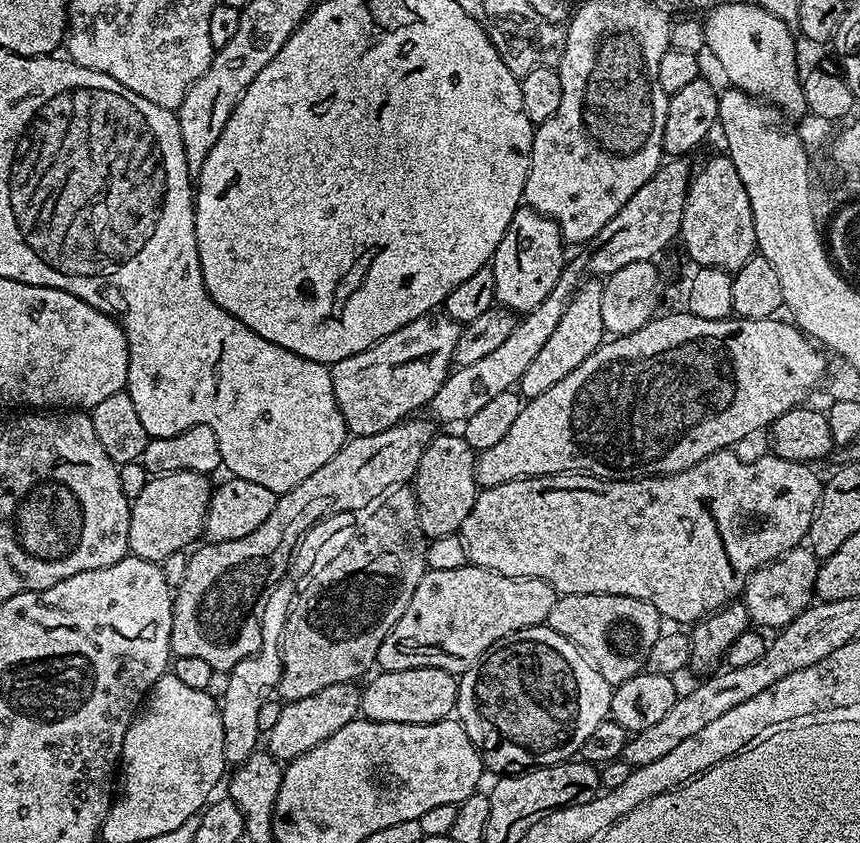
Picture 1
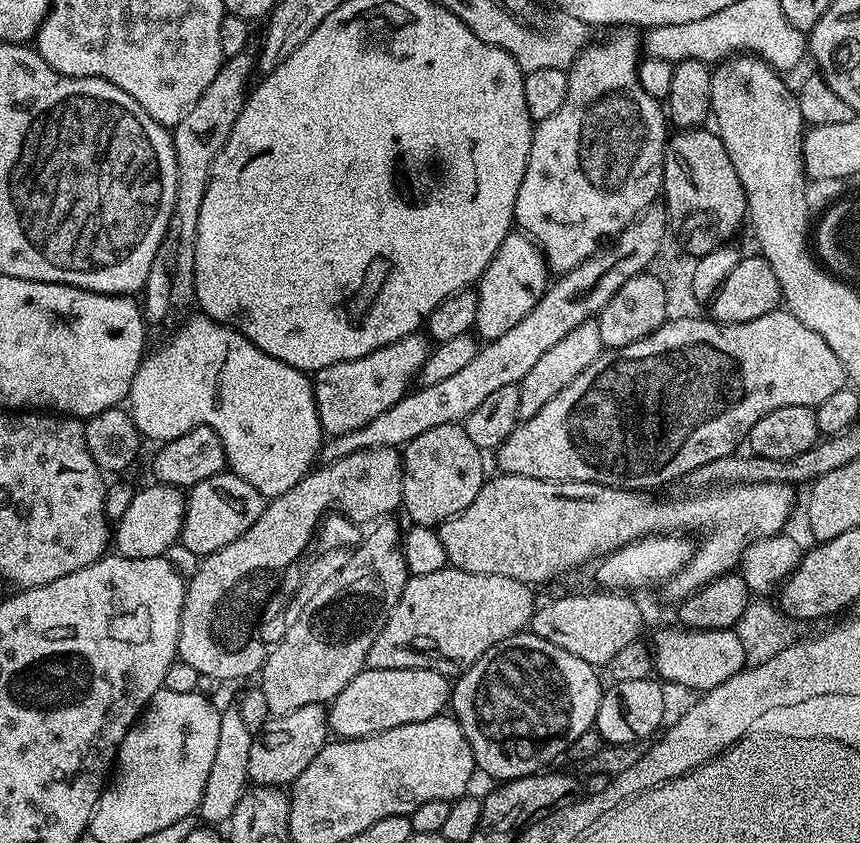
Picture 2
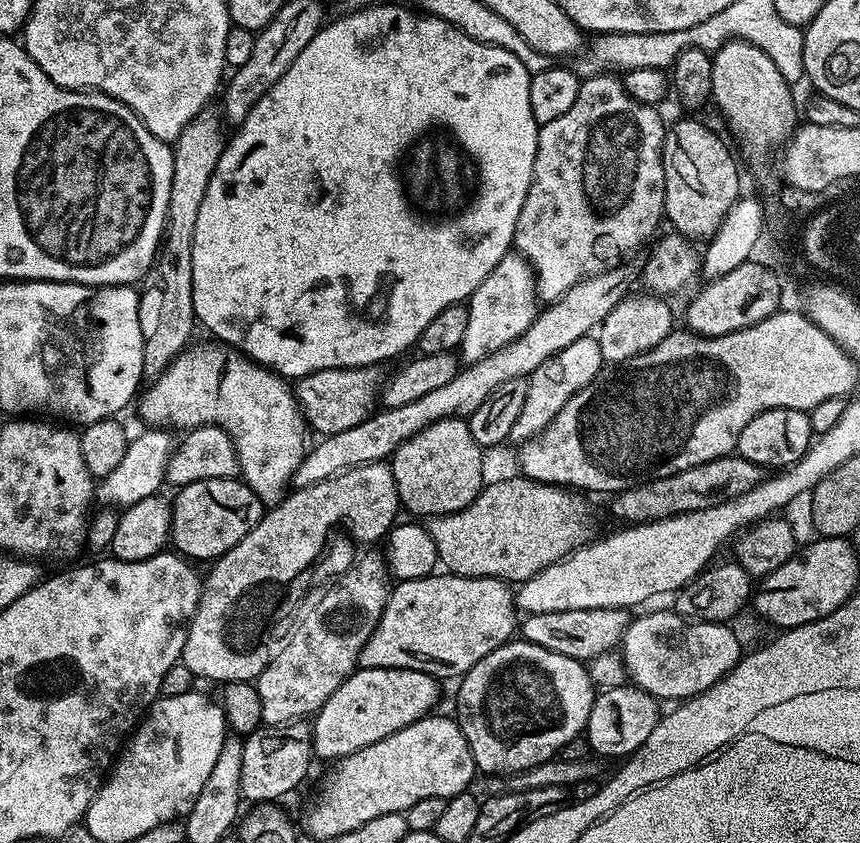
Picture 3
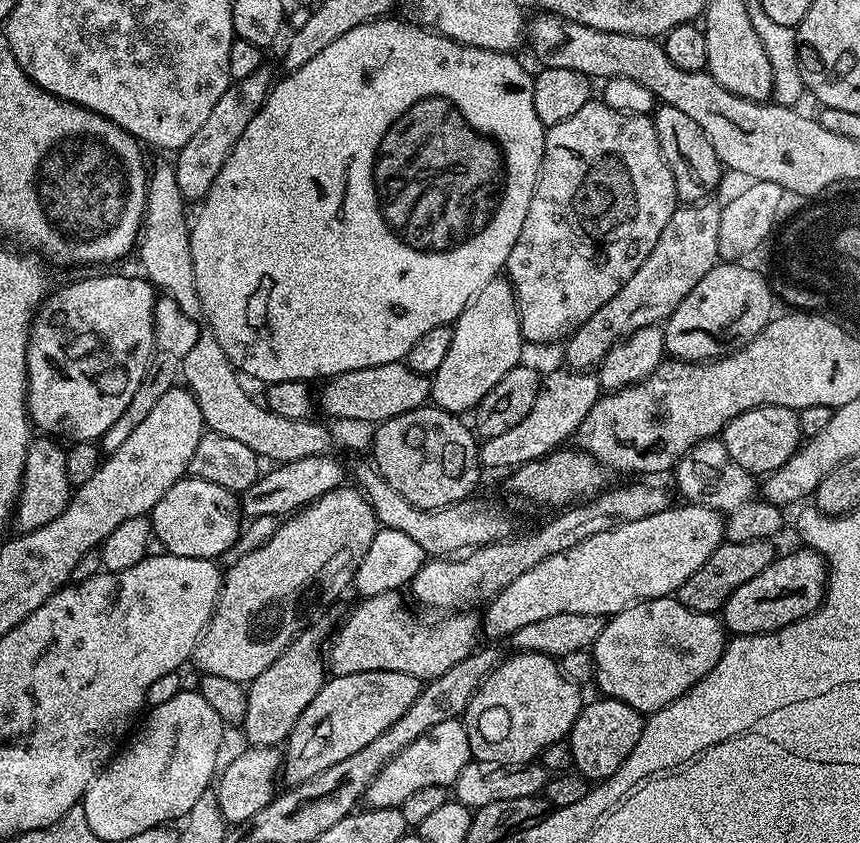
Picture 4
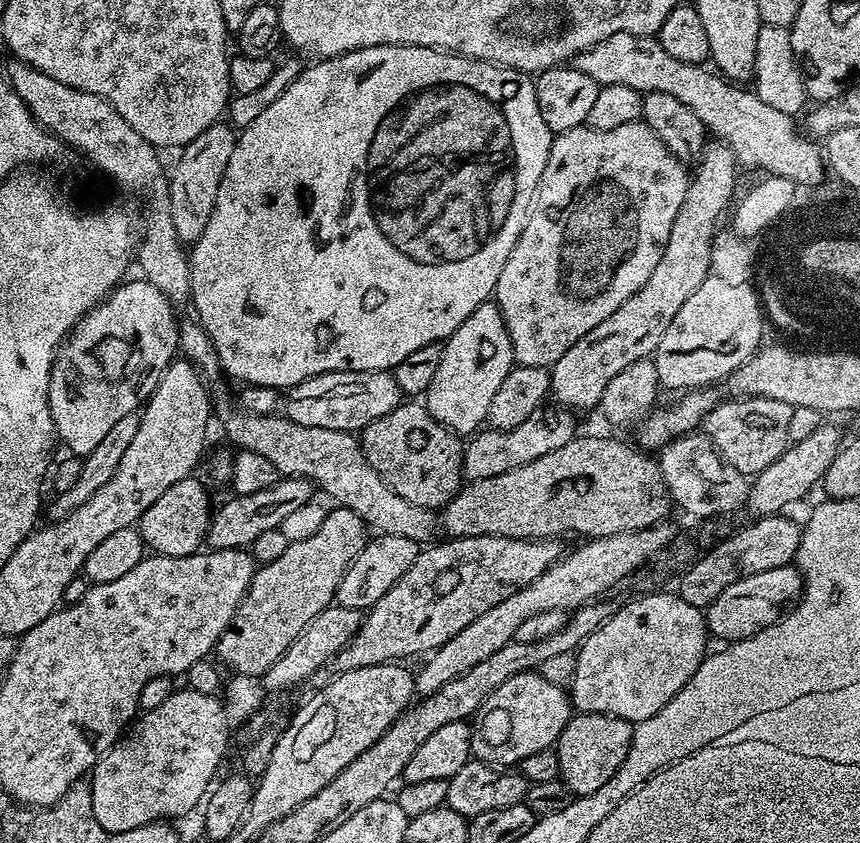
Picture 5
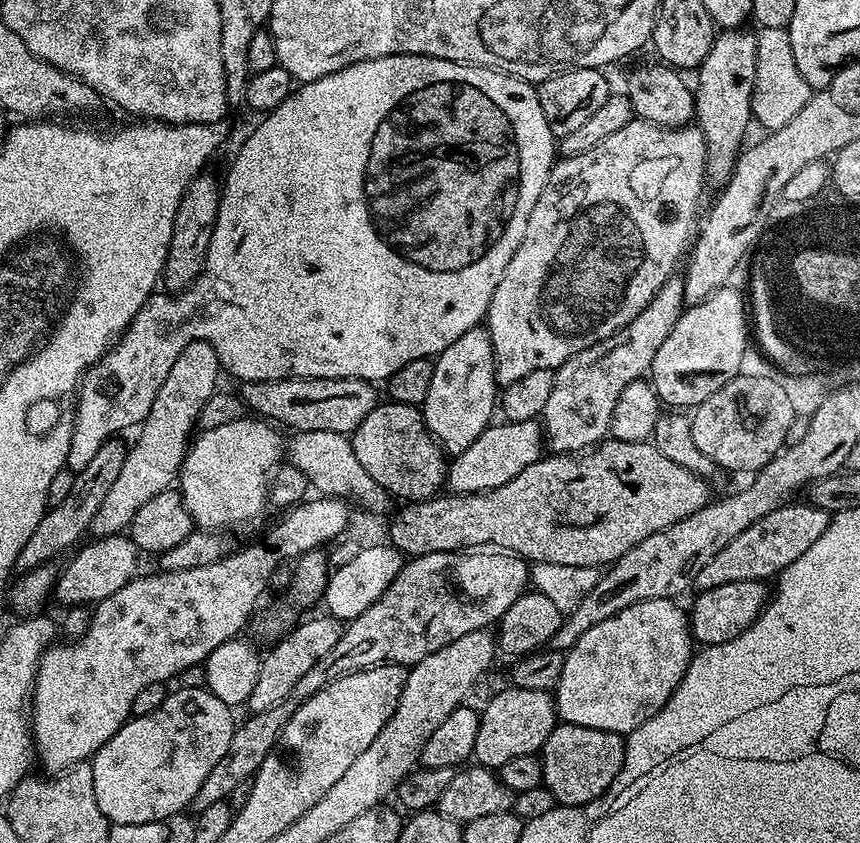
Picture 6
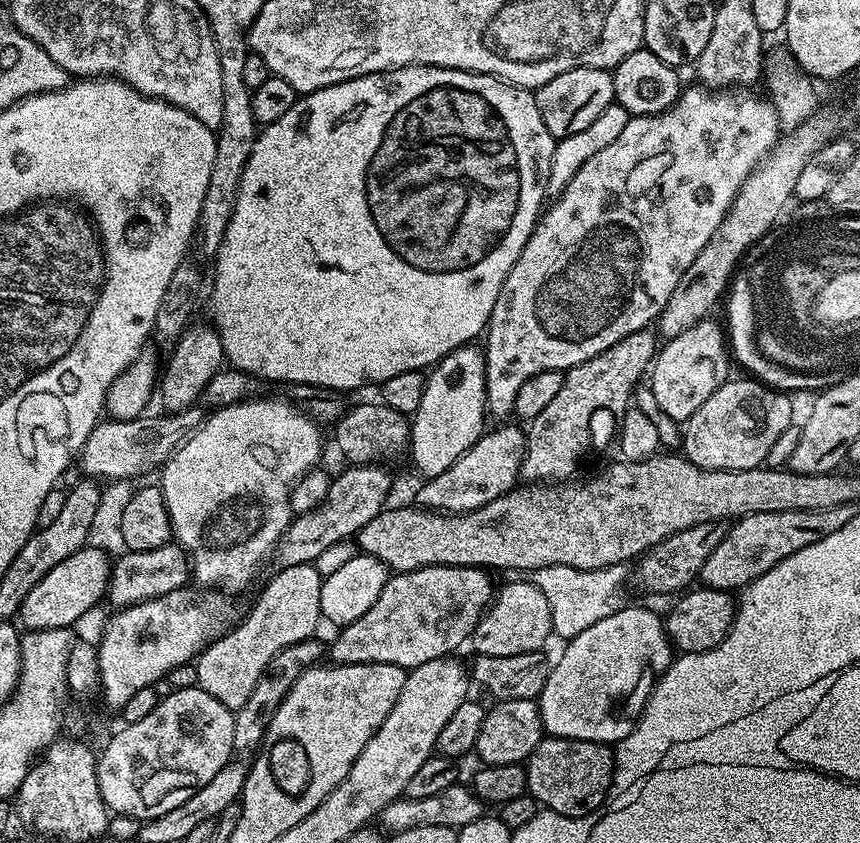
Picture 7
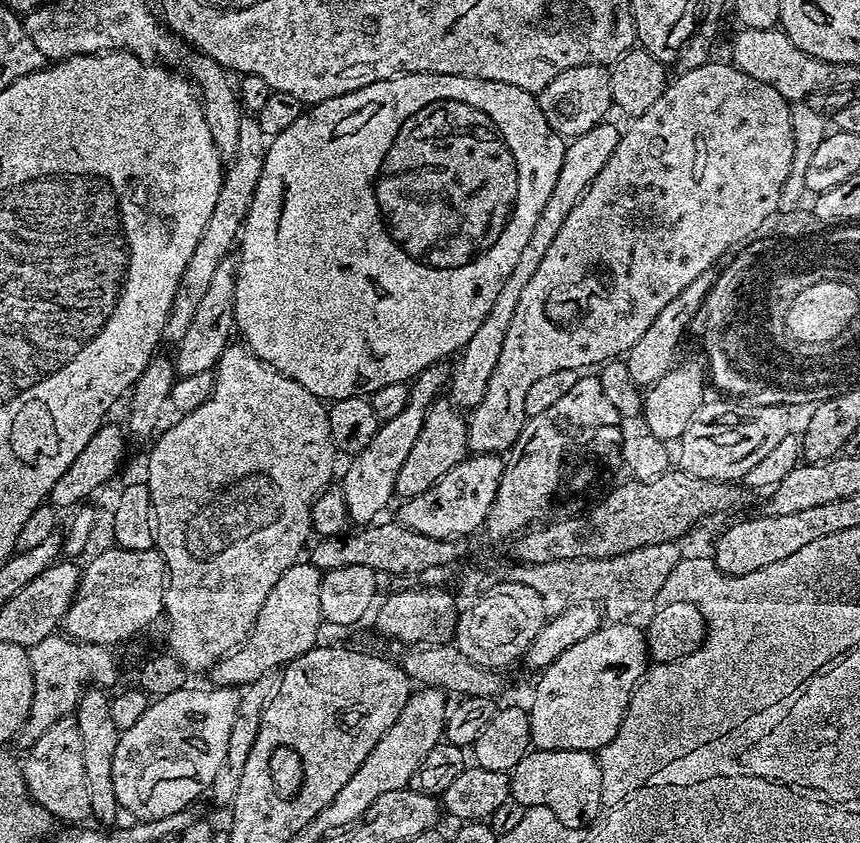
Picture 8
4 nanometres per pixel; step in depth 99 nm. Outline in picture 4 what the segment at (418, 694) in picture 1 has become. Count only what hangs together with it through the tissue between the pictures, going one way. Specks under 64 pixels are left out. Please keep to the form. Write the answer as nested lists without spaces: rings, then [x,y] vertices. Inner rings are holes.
[[[395,674],[337,676],[334,682],[325,682],[312,707],[298,718],[295,732],[287,738],[282,756],[283,783],[288,786],[301,784],[322,774],[322,770],[330,770],[330,766],[342,762],[342,758],[358,754],[362,746],[374,742],[378,734],[390,730],[390,726],[410,710],[419,692],[416,679]]]

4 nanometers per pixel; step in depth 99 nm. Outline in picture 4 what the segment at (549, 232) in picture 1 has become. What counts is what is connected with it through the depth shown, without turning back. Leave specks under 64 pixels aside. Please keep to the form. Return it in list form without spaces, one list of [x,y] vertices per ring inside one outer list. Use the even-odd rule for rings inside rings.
[[[507,278],[486,282],[482,290],[464,309],[451,325],[452,341],[442,366],[433,372],[431,403],[437,408],[453,414],[471,413],[502,382],[502,378],[517,364],[526,349],[522,334],[518,302]]]

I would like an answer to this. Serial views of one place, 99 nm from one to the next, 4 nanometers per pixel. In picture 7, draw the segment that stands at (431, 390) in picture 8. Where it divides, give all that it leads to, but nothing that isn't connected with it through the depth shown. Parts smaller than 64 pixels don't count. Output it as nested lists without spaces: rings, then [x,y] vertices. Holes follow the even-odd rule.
[[[379,463],[345,467],[345,472],[333,479],[324,501],[313,512],[296,516],[282,534],[280,543],[274,549],[277,565],[298,566],[319,561],[323,552],[330,551],[343,540],[351,541],[362,526],[370,522],[370,518],[383,512],[389,503],[388,495],[392,492],[392,476],[384,468],[387,467]]]

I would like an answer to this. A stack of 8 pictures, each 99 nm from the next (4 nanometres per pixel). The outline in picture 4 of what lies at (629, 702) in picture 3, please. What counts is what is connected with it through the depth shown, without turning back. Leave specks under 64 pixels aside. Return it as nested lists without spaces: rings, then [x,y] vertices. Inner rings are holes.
[[[599,698],[585,703],[568,735],[572,758],[577,770],[588,782],[603,782],[626,762],[630,750],[644,735],[645,717],[634,706],[621,700]]]

